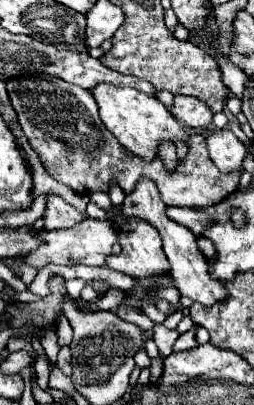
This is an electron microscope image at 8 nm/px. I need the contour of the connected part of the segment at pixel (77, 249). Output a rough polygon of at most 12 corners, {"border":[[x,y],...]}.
{"border":[[87,219],[61,231],[43,229],[33,253],[35,269],[47,263],[105,263],[121,251],[111,221]]}

